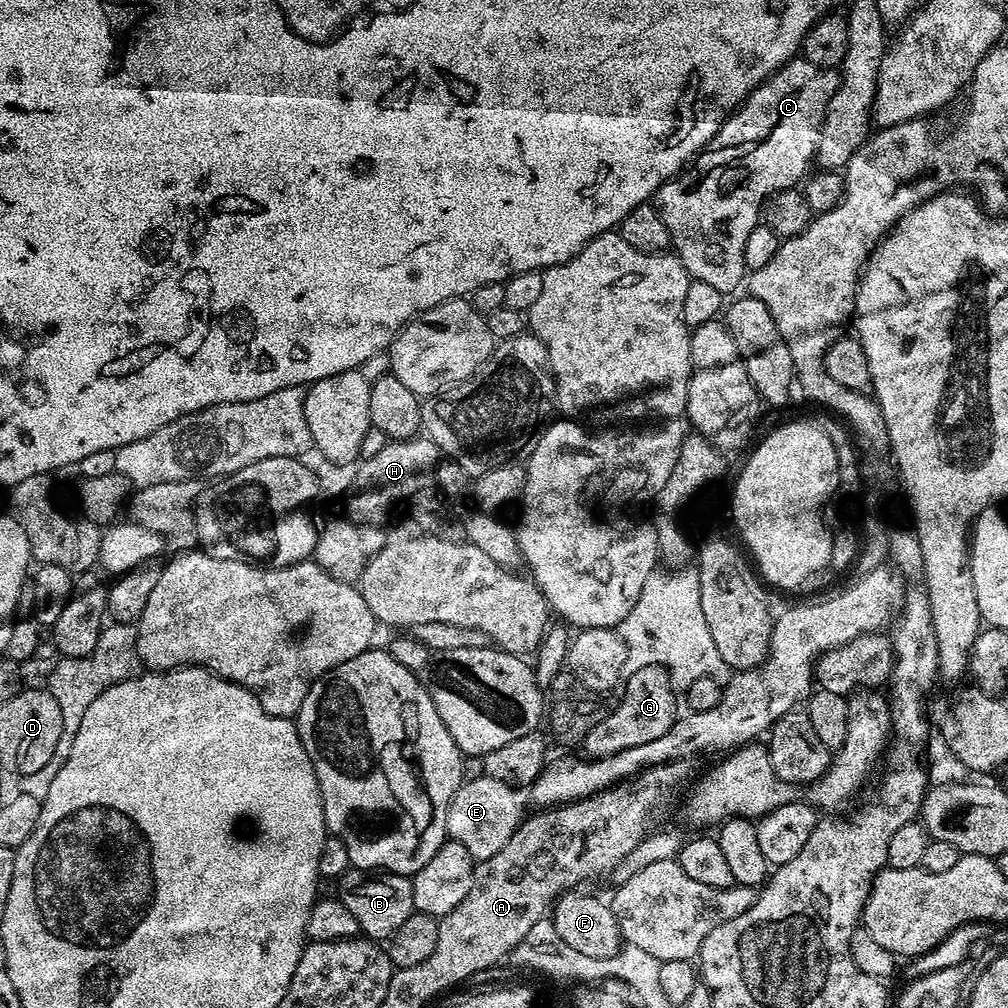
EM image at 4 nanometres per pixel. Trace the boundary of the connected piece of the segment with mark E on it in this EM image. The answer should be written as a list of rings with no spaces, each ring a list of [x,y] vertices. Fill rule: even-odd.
[[[489,776],[464,780],[454,794],[446,814],[447,839],[458,842],[470,850],[473,861],[494,858],[506,842],[510,842],[510,834],[520,825],[520,800],[517,789],[506,786],[506,782],[498,782]]]

